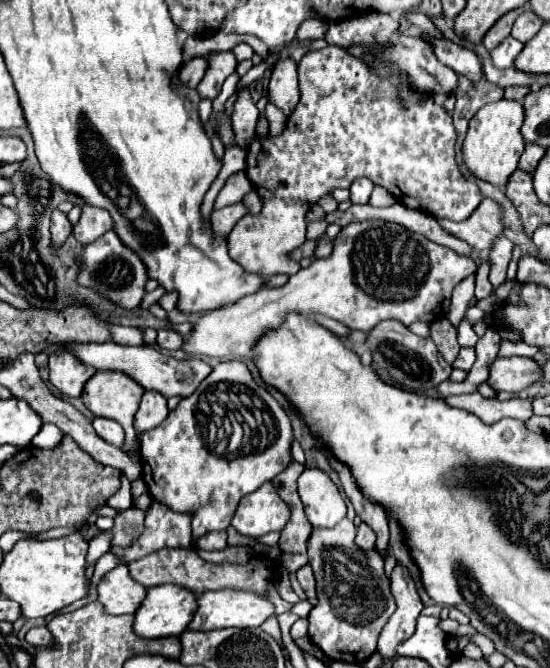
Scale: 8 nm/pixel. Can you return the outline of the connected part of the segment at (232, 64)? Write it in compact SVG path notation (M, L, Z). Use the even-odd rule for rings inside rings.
M230 51L212 53L208 73L204 75L204 81L200 81L200 85L198 85L200 97L214 99L220 93L224 79L236 71L236 65L238 65L238 61L236 61L234 53L230 53Z

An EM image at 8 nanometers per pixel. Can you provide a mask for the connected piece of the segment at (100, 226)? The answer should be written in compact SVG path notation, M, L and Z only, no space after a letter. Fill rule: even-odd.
M82 205L82 215L80 223L74 225L72 235L82 243L92 243L98 237L102 237L106 231L112 229L112 219L108 217L106 209L96 209L90 205Z

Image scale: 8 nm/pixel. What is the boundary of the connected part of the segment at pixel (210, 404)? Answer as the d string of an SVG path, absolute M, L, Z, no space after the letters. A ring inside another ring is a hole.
M226 361L214 367L214 371L200 383L200 389L178 403L168 417L148 433L140 437L140 463L142 479L154 501L166 505L176 513L192 515L192 537L202 537L210 531L226 531L238 501L256 491L266 481L272 481L282 473L290 461L292 425L278 401L260 385L254 383L248 367L240 361ZM242 427L240 437L234 429Z

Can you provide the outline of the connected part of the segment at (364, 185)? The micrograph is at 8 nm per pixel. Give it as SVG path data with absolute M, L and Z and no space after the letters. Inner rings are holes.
M368 177L356 179L356 181L352 183L352 187L350 187L350 199L352 199L352 203L358 203L358 205L368 203L372 189L374 189L374 183L372 183Z

